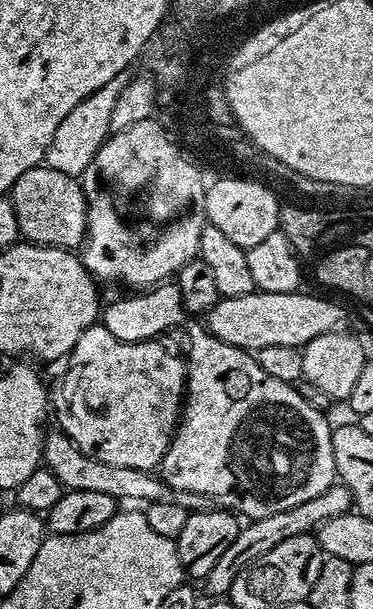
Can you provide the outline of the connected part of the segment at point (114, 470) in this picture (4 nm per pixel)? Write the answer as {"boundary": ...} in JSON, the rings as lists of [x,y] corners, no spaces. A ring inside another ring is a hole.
{"boundary":[[[60,429],[45,436],[42,445],[42,457],[44,465],[54,476],[62,482],[63,488],[71,491],[87,491],[88,493],[108,493],[119,501],[131,499],[131,504],[145,505],[156,501],[172,501],[172,505],[180,505],[185,511],[211,510],[212,500],[207,495],[181,491],[170,487],[165,479],[149,471],[140,469],[128,469],[124,465],[108,465],[88,457],[81,449],[71,441]]]}

